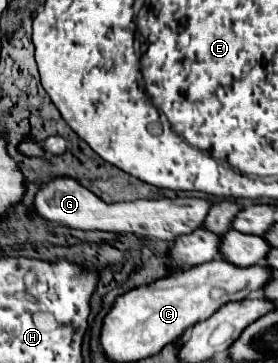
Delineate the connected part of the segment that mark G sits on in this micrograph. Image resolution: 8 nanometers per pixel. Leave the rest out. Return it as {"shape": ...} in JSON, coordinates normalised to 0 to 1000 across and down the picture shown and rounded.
{"shape":[[[194,488],[165,499],[129,543],[122,543],[122,581],[165,603],[173,614],[209,614],[245,631],[288,631],[288,636],[417,636],[417,642],[489,642],[540,658],[590,658],[619,664],[662,642],[705,636],[748,581],[755,554],[719,543],[626,543],[626,548],[504,548],[475,559],[374,559],[360,543],[345,543],[331,526],[317,526],[288,499],[266,488]]]}

